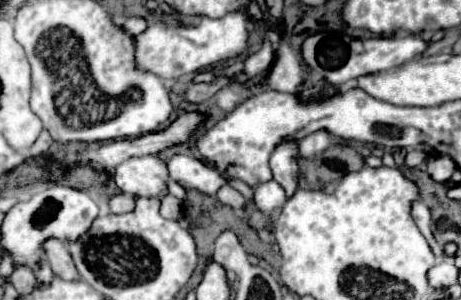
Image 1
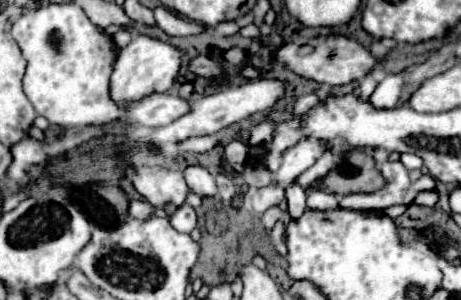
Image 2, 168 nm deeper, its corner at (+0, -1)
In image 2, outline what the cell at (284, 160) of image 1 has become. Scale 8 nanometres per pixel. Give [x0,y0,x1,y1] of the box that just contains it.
[286,183,306,219]

